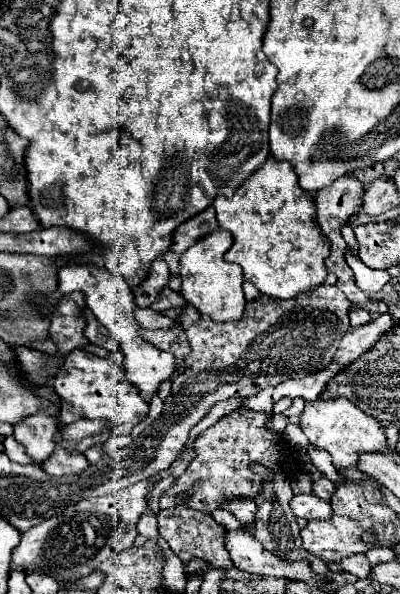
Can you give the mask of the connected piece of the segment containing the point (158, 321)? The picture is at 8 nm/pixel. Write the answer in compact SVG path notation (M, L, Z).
M136 307L136 319L140 321L144 329L174 329L176 327L176 319L170 319L154 309Z

